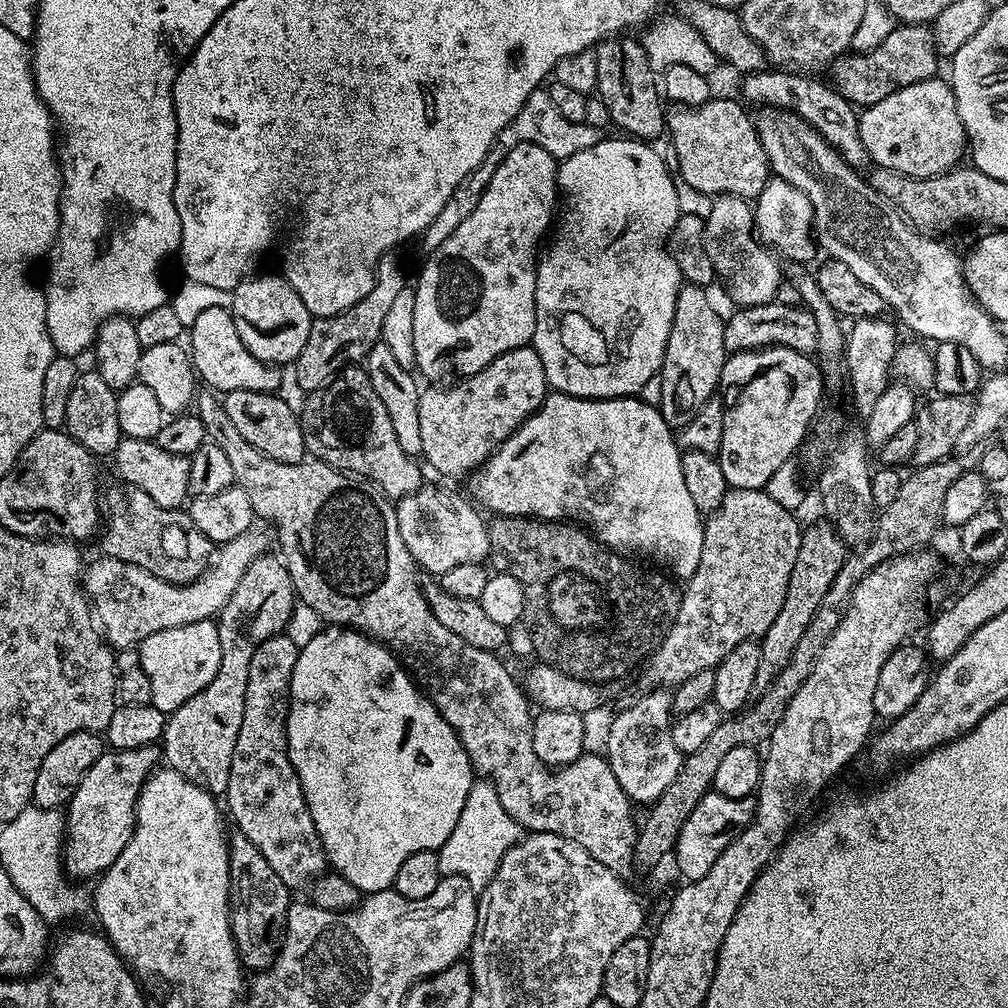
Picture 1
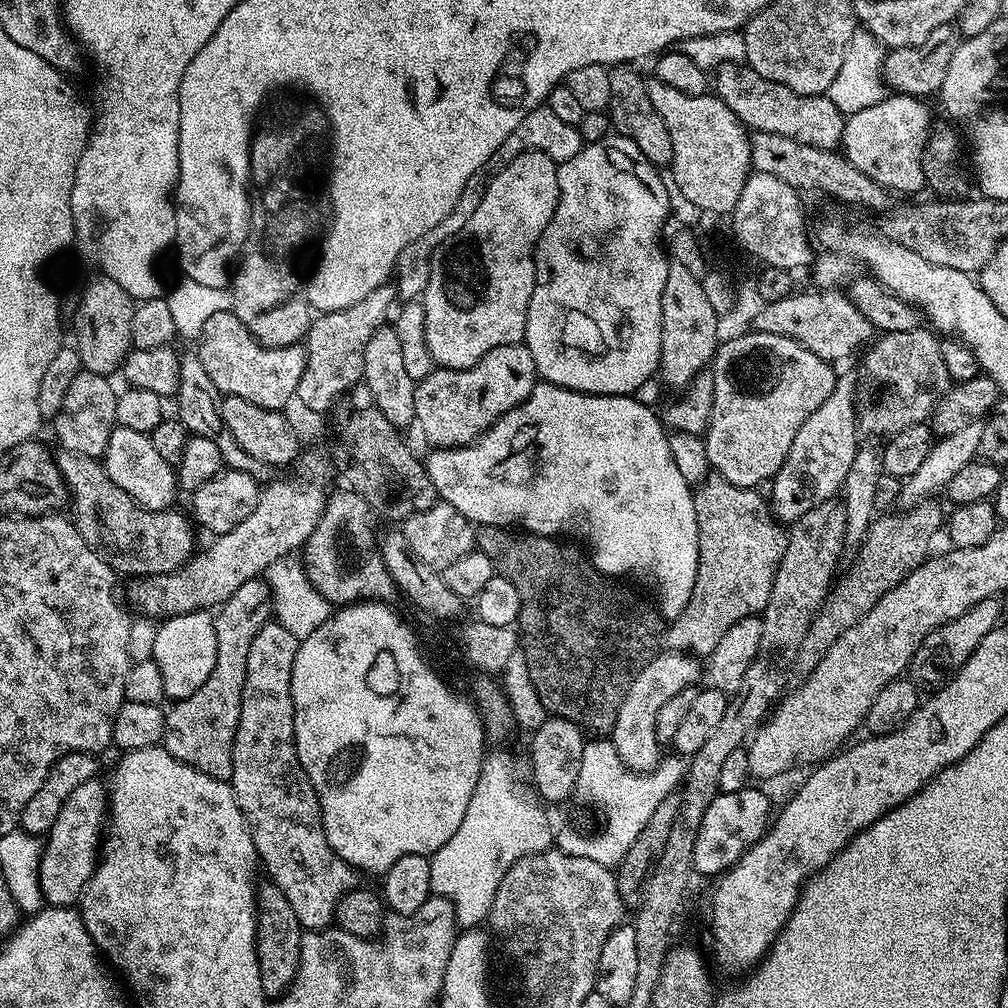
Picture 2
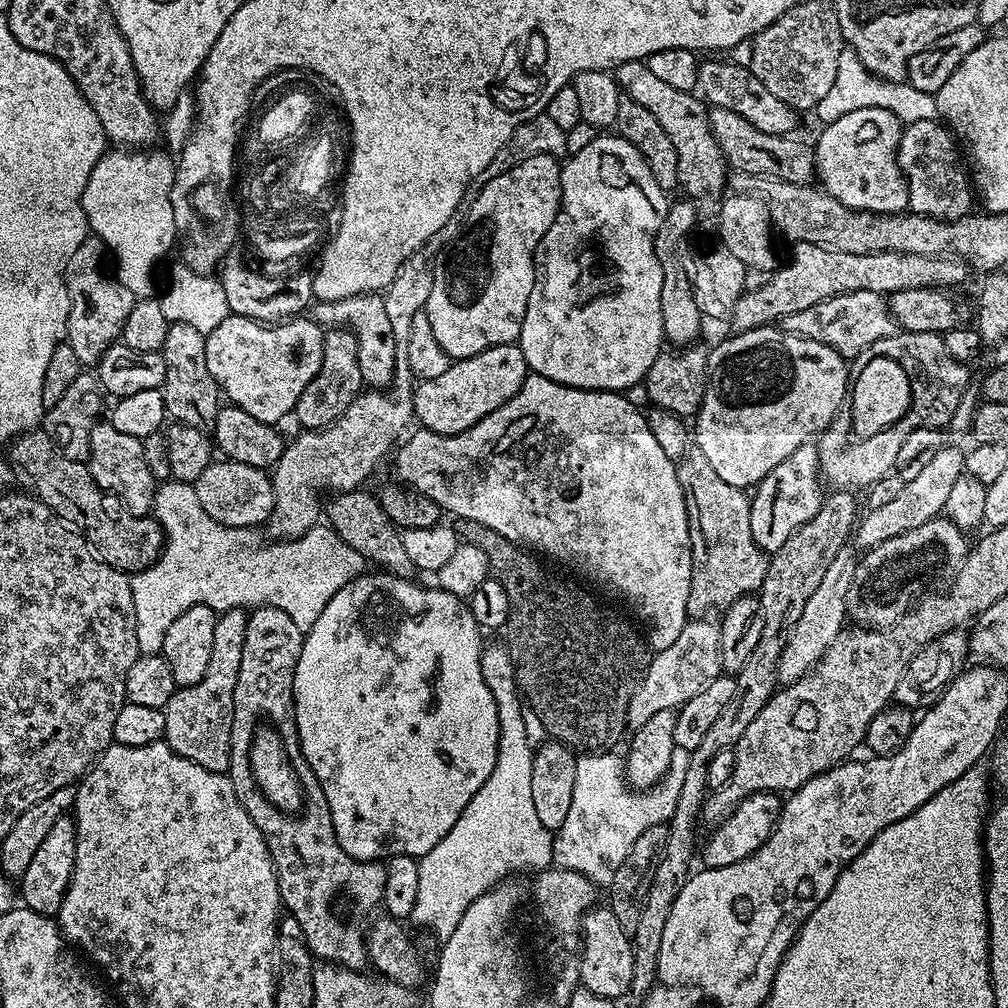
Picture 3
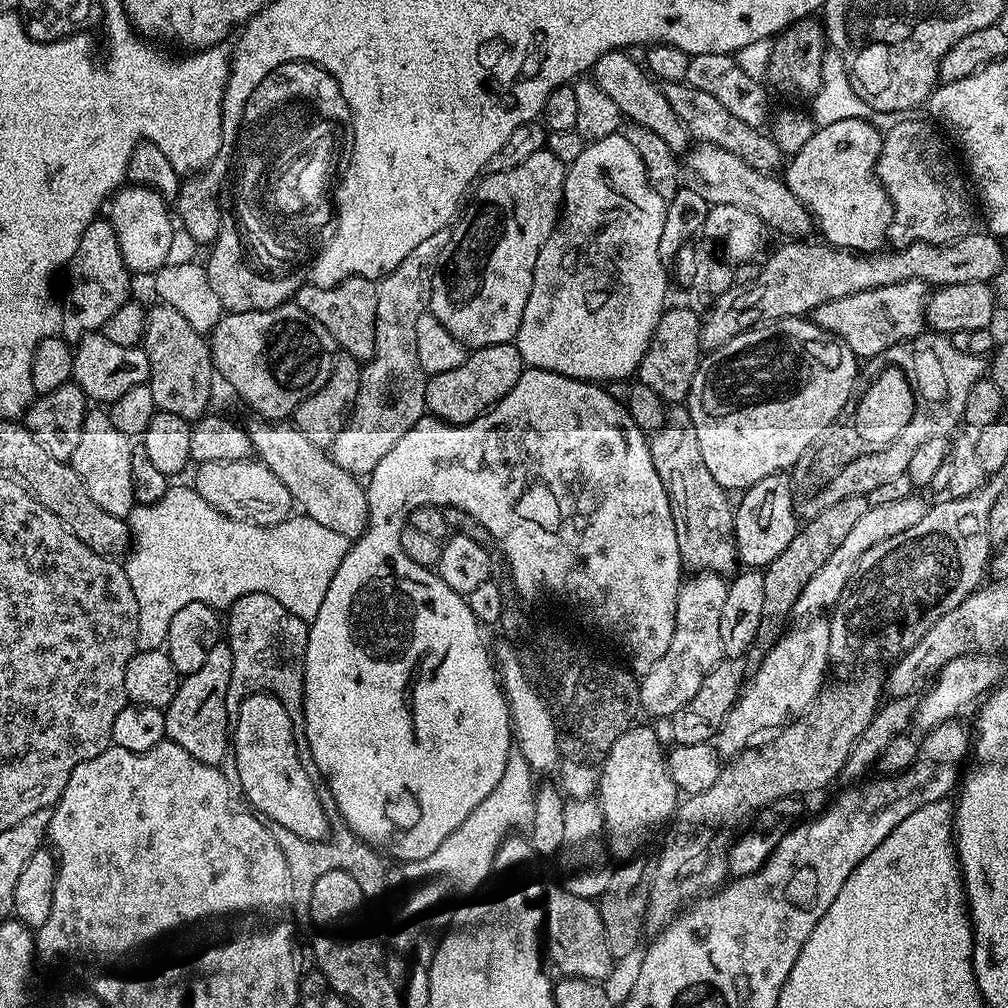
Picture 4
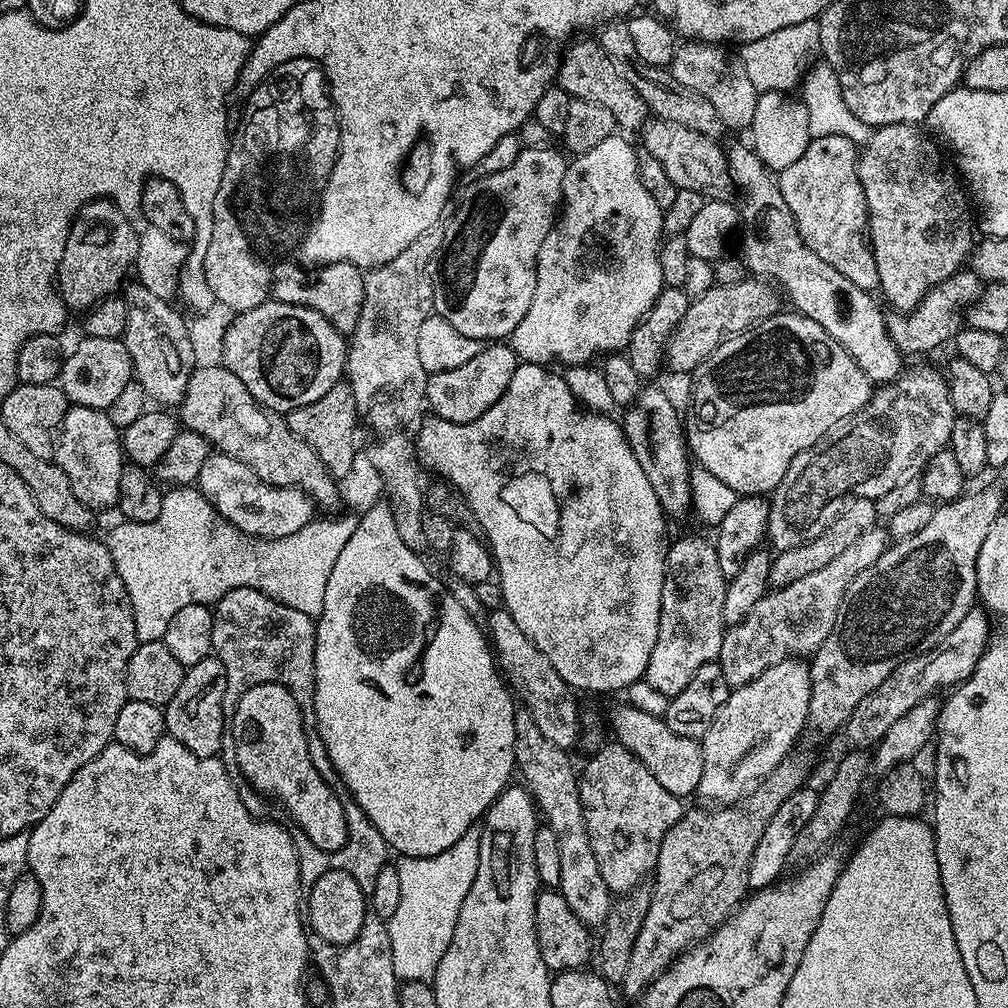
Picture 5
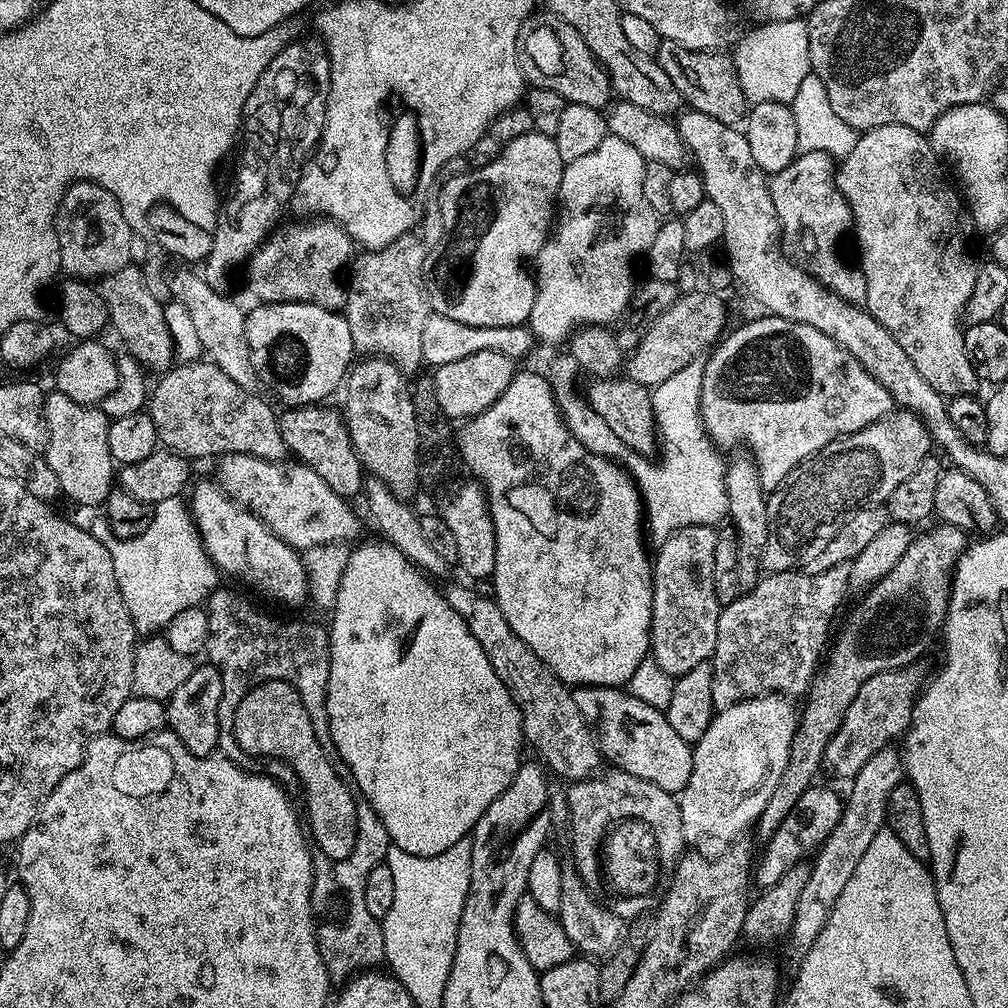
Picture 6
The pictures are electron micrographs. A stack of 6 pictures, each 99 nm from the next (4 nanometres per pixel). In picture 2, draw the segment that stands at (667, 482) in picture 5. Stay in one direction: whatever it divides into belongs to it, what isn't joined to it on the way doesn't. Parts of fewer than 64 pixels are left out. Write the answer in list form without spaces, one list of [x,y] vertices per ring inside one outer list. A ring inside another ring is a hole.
[[[715,474],[709,475],[694,492],[694,518],[698,518],[698,574],[694,582],[694,594],[686,610],[677,620],[667,625],[662,637],[663,643],[672,650],[687,650],[697,657],[706,658],[718,646],[718,638],[734,626],[744,616],[763,613],[770,602],[770,590],[774,586],[774,574],[782,554],[786,554],[788,534],[783,523],[777,522],[767,499],[759,496],[756,488],[739,488],[726,478]]]

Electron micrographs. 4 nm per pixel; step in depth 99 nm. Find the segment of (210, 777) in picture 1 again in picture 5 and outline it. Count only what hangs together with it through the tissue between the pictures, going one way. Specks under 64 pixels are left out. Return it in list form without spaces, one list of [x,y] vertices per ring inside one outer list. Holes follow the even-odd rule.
[[[210,655],[185,671],[182,686],[164,708],[164,726],[186,750],[199,756],[215,756],[226,744],[226,721],[222,714],[222,698],[226,694],[226,670],[217,656]]]

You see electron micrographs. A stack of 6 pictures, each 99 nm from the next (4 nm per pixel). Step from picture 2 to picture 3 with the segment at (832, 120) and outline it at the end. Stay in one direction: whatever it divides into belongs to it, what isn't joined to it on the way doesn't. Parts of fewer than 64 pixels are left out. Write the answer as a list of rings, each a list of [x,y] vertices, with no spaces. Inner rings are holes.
[[[708,58],[703,61],[698,70],[698,92],[712,108],[734,110],[734,114],[746,118],[750,126],[758,126],[766,134],[786,136],[795,133],[797,109],[786,106],[782,98],[770,94],[762,82],[752,73],[751,68],[743,68],[733,64],[728,58]]]

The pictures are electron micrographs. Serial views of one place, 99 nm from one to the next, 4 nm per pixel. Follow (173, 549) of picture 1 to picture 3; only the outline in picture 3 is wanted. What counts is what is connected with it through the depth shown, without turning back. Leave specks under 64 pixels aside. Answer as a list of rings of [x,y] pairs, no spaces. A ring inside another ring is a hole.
[[[43,430],[23,432],[11,441],[6,453],[13,469],[32,483],[31,491],[55,514],[79,532],[92,550],[92,555],[104,564],[125,574],[135,574],[148,568],[164,549],[164,528],[151,515],[136,516],[119,498],[107,497],[104,489],[92,481],[87,463],[71,460],[61,452]]]

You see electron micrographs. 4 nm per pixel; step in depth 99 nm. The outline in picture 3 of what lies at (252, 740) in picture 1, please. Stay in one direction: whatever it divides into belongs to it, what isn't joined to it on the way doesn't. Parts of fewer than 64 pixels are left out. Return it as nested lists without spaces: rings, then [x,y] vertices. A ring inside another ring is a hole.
[[[256,606],[248,612],[246,642],[242,642],[242,666],[238,666],[238,682],[234,686],[234,714],[230,734],[232,753],[226,774],[232,780],[234,794],[238,794],[238,802],[242,802],[246,814],[254,818],[254,826],[262,830],[262,838],[270,850],[272,865],[276,869],[281,905],[286,909],[287,915],[293,916],[298,926],[302,926],[302,934],[306,934],[306,942],[313,957],[320,962],[331,962],[345,968],[360,970],[369,963],[361,929],[359,932],[354,925],[343,924],[331,912],[332,896],[345,892],[350,899],[357,900],[360,904],[379,905],[384,898],[386,870],[383,863],[375,860],[355,860],[350,854],[346,854],[346,850],[342,850],[334,834],[334,822],[330,814],[330,806],[326,802],[326,794],[322,794],[322,786],[300,749],[300,739],[296,733],[296,717],[292,715],[292,687],[294,686],[294,670],[298,662],[298,654],[302,654],[304,637],[305,633],[300,632],[298,626],[294,626],[294,622],[290,622],[290,614],[286,614],[286,610],[278,610],[274,606]],[[259,716],[265,716],[272,723],[269,725],[275,726],[274,731],[280,735],[288,761],[292,763],[292,769],[296,771],[298,782],[304,789],[304,803],[299,814],[283,812],[280,808],[275,808],[252,779],[248,752],[252,749],[252,733],[257,727],[256,719]]]

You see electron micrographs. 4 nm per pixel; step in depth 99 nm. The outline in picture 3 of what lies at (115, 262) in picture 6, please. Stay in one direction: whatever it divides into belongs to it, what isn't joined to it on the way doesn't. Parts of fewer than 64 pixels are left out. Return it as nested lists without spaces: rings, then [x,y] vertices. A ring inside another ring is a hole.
[[[89,235],[78,250],[74,250],[74,258],[70,258],[64,271],[64,281],[70,294],[66,343],[70,350],[74,350],[81,365],[95,366],[105,350],[121,339],[126,318],[130,316],[130,310],[134,310],[138,298],[126,290],[126,286],[122,286],[122,282],[110,271],[104,243],[93,235]]]

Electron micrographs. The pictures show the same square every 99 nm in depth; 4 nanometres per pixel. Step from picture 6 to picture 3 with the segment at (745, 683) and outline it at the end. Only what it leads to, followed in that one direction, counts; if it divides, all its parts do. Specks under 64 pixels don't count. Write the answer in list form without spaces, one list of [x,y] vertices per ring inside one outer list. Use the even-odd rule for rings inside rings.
[[[951,446],[940,448],[938,454],[934,454],[934,458],[915,478],[904,481],[902,491],[892,501],[886,502],[886,506],[868,508],[865,516],[863,513],[854,530],[854,544],[855,540],[857,544],[855,547],[860,550],[873,548],[884,540],[898,538],[898,534],[906,534],[926,522],[937,519],[943,513],[950,489],[962,475],[965,475],[964,452]]]

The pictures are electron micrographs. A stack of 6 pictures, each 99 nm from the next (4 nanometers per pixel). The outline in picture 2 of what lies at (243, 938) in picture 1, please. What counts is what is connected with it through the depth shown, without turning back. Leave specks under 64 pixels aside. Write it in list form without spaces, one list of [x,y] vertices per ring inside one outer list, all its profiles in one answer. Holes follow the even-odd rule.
[[[264,882],[256,890],[256,953],[260,959],[262,990],[265,997],[279,998],[294,982],[300,961],[302,929],[298,914],[286,902],[286,894],[271,882]]]

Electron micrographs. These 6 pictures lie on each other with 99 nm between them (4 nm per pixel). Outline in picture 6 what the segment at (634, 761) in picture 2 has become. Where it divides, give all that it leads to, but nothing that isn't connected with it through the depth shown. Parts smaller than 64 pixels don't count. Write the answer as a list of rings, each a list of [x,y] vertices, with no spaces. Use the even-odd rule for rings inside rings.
[[[707,524],[679,528],[659,541],[652,566],[652,639],[650,656],[667,676],[678,677],[694,670],[698,662],[711,660],[718,642],[718,618],[721,604],[714,594],[714,542],[717,529]]]

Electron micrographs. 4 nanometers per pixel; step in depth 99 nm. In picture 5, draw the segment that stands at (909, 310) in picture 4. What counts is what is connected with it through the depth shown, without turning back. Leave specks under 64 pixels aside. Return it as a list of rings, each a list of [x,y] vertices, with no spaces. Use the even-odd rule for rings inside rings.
[[[961,270],[941,284],[935,284],[912,311],[889,311],[886,319],[894,346],[898,346],[902,354],[909,354],[908,352],[932,352],[935,348],[942,347],[947,340],[949,343],[965,323],[968,309],[980,299],[981,291],[980,277],[971,270]]]

